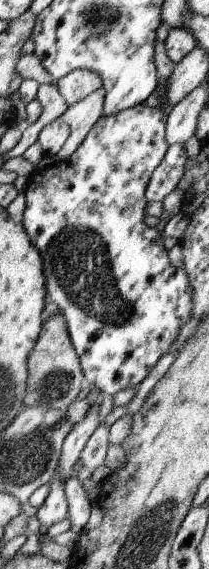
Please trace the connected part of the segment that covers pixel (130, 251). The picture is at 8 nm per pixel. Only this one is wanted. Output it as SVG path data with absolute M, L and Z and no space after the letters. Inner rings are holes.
M144 103L116 113L115 116L103 116L91 128L77 151L68 160L58 159L49 168L35 170L24 191L26 204L22 220L29 237L44 258L44 276L48 277L49 301L56 303L59 313L64 314L67 318L68 334L80 357L85 383L95 386L101 395L114 396L123 389L137 389L143 379L147 377L149 369L159 361L161 355L167 353L167 349L176 340L180 329L192 315L192 286L189 285L188 275L184 272L183 267L177 270L169 263L167 249L163 247L163 241L159 239L159 228L150 228L143 224L145 206L148 202L144 193L147 191L152 173L156 171L161 160L167 155L169 147L165 131L167 123L168 114L163 112L159 106L146 106Z

